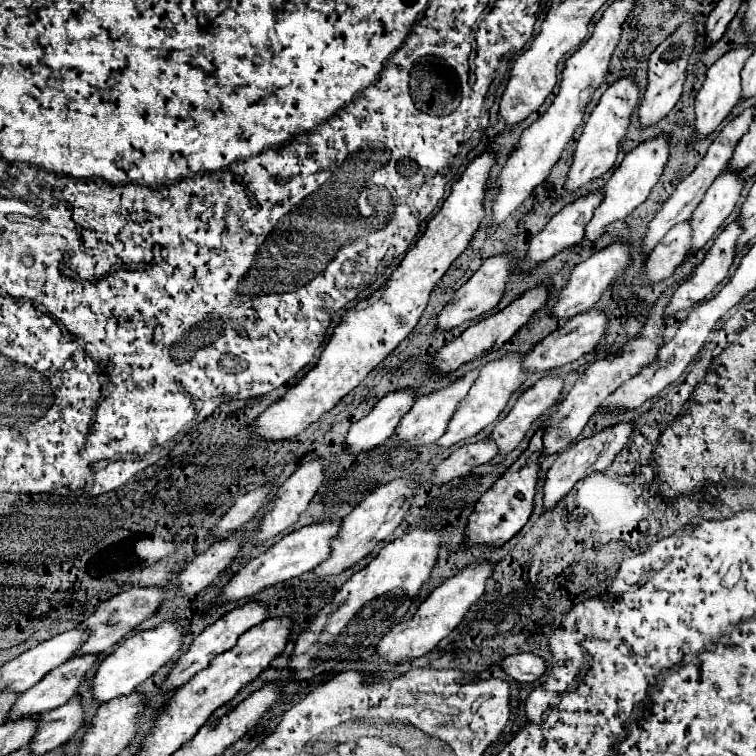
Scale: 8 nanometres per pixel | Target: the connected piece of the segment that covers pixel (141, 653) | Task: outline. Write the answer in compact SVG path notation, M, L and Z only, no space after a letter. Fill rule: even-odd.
M164 621L156 629L126 637L124 643L120 643L114 651L102 657L96 673L88 679L94 701L102 705L102 703L108 703L110 699L130 695L142 681L154 675L162 665L178 657L180 647L182 647L182 637L184 637L184 629L176 621Z

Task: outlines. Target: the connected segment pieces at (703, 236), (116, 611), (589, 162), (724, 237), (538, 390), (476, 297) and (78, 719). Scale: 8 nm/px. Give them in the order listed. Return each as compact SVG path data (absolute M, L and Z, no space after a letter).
M720 173L718 179L706 191L702 203L696 207L690 219L692 227L692 247L690 253L698 253L708 239L720 229L728 219L734 205L738 203L744 189L744 181L738 173Z
M130 589L130 591L124 591L124 593L114 595L112 599L104 601L88 619L84 619L80 623L82 627L86 627L86 631L90 631L90 639L86 639L86 643L82 643L82 647L74 655L76 657L86 655L86 653L100 655L102 651L110 651L138 623L142 623L144 619L148 619L150 615L154 615L164 597L166 597L164 589Z
M624 77L616 83L612 83L600 103L594 107L594 111L590 113L584 129L582 129L582 135L576 143L576 151L574 151L574 161L572 161L572 167L568 171L568 179L566 179L566 191L568 193L576 193L580 191L582 187L586 187L590 181L602 177L616 161L616 155L618 155L618 145L628 129L628 123L630 123L630 115L632 115L632 109L638 105L638 87L634 85L634 81L630 77Z
M732 221L730 225L726 225L726 229L714 239L702 263L694 269L696 275L692 273L692 277L674 291L670 303L666 303L666 317L674 317L676 313L690 309L692 305L704 301L716 289L734 261L734 245L740 235L740 223Z
M544 377L518 397L512 411L504 419L500 419L490 433L490 439L498 447L498 455L506 455L514 447L518 447L530 425L542 413L546 413L550 407L558 403L560 391L562 391L560 377Z
M506 255L490 257L488 261L484 261L484 265L474 273L474 277L456 291L452 301L436 317L436 327L442 329L442 331L450 331L450 329L454 329L454 327L458 327L466 321L472 321L474 317L490 313L498 305L498 301L502 299L506 281L510 279L510 271L514 269L514 265L516 265L516 261L512 257L506 257Z
M70 699L66 705L46 711L36 717L36 735L28 743L28 751L34 755L44 755L66 743L84 721L80 699Z

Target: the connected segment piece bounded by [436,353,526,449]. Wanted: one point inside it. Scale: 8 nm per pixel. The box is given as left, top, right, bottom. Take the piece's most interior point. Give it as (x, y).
(498, 380)

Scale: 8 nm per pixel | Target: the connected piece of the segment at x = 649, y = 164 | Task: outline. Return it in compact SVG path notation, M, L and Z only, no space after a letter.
M662 135L662 137L656 137L652 141L646 141L642 145L638 145L634 151L630 151L622 165L614 171L614 175L608 179L608 183L604 185L604 197L602 197L602 203L594 209L594 217L590 219L590 223L586 225L586 231L584 231L584 239L594 243L598 241L606 229L628 217L640 203L646 201L646 197L650 195L650 189L656 185L656 181L660 179L662 171L664 171L664 165L668 161L668 137Z

